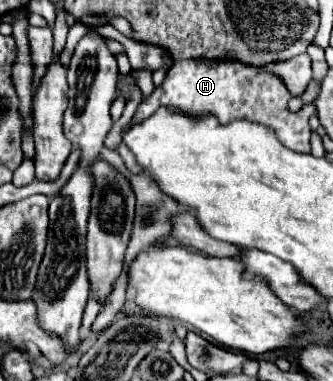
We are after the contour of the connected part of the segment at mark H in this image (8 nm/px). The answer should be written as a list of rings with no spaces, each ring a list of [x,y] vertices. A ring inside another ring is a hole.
[[[224,56],[216,60],[190,58],[190,60],[174,62],[170,66],[164,82],[158,88],[154,88],[154,92],[148,98],[142,100],[132,122],[144,120],[146,116],[154,114],[158,106],[168,106],[168,108],[174,108],[192,116],[202,116],[210,112],[220,120],[220,124],[246,118],[246,120],[254,120],[254,122],[274,128],[274,132],[278,134],[278,140],[290,150],[310,152],[308,118],[316,112],[316,108],[314,104],[308,104],[300,108],[298,112],[292,112],[288,108],[290,98],[292,98],[292,92],[286,88],[282,78],[274,76],[262,66],[244,64],[236,60],[234,56]]]

